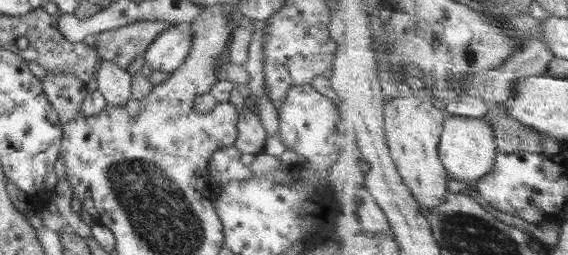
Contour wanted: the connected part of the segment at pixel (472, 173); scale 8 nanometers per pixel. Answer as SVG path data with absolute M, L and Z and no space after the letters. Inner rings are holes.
M452 114L447 116L445 132L441 141L441 156L450 175L462 182L476 184L493 172L498 155L498 133L486 118L466 117Z

